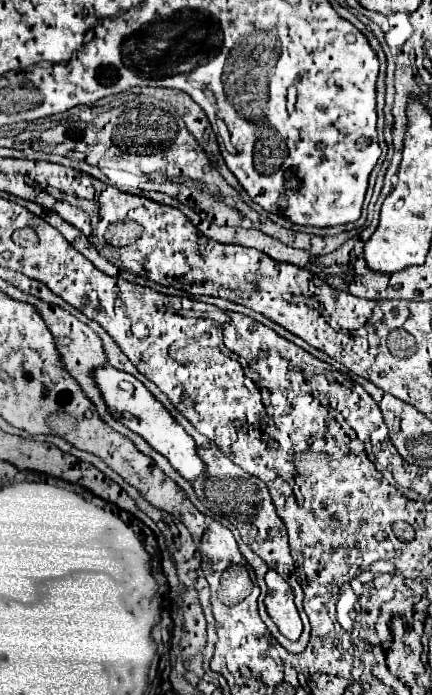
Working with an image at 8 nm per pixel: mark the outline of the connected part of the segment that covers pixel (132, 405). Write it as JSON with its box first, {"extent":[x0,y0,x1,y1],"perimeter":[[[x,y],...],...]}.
{"extent":[96,366,204,480],"perimeter":[[[98,366],[96,368],[96,386],[100,386],[100,396],[104,398],[106,408],[116,416],[120,424],[142,436],[156,452],[160,452],[170,466],[186,480],[194,480],[198,476],[204,476],[204,462],[196,454],[194,440],[186,434],[186,430],[170,416],[170,412],[144,388],[140,380],[136,380],[132,374],[126,374],[122,370],[116,370],[112,366]]]}

